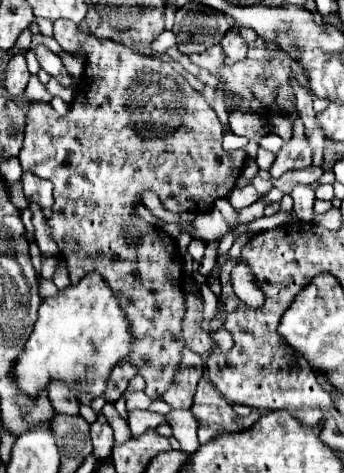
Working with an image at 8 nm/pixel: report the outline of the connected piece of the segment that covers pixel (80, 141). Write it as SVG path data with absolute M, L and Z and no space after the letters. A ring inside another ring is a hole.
M60 20L60 22L54 22L54 38L56 38L56 42L66 50L66 52L74 52L74 50L78 50L78 48L84 48L86 50L86 54L84 54L84 60L86 60L86 64L84 64L84 72L78 80L78 88L76 88L76 94L74 94L74 101L72 102L72 105L70 106L70 110L66 116L56 116L56 112L50 108L50 104L46 104L46 102L34 102L32 106L30 106L30 110L28 110L28 114L26 114L26 136L24 136L24 148L22 148L22 152L20 152L20 164L22 164L22 168L24 170L30 170L30 172L34 172L34 174L38 174L40 178L46 178L46 180L50 180L52 184L54 185L54 190L53 190L53 196L54 196L54 205L52 208L52 216L50 219L47 219L47 224L51 230L51 235L54 241L62 248L59 248L60 255L64 258L65 262L67 262L67 269L69 271L70 275L70 280L76 279L77 281L80 281L82 279L82 276L84 274L88 274L88 272L98 272L102 278L104 278L104 282L110 286L110 290L114 292L114 296L116 296L116 300L118 300L118 304L122 306L122 310L126 312L126 320L128 320L128 324L130 324L130 332L132 332L132 336L134 336L134 344L132 344L132 350L130 350L130 354L112 370L112 374L110 374L110 378L108 378L108 386L106 386L106 390L104 390L104 398L106 398L106 402L116 402L118 398L122 398L122 394L124 394L124 390L126 390L126 386L128 386L128 380L130 378L133 378L135 375L140 374L140 376L144 376L144 380L146 380L146 394L150 396L150 398L158 398L160 394L164 394L168 388L170 388L170 384L173 383L174 376L178 372L176 364L178 364L178 360L180 360L180 350L182 350L182 328L180 328L180 324L182 324L182 318L184 318L184 312L186 312L186 296L184 296L184 274L182 274L182 260L178 260L178 248L176 248L176 242L174 240L170 240L166 234L162 234L162 232L158 232L158 230L154 230L154 232L144 232L144 236L140 236L140 240L138 242L134 242L134 238L132 236L126 236L126 232L124 232L124 225L129 225L130 223L134 222L134 208L140 204L140 198L142 198L142 192L146 192L146 190L152 190L152 192L156 192L158 194L158 198L160 198L160 202L162 202L162 206L166 208L166 210L170 210L170 212L176 212L176 214L180 214L180 212L208 212L208 210L212 210L212 206L214 206L214 200L218 200L218 198L226 198L230 192L232 192L232 188L236 186L236 180L238 180L238 176L242 174L242 168L244 168L244 160L246 160L246 154L244 154L244 150L234 150L234 152L230 151L225 151L223 146L222 146L222 136L224 136L224 124L220 122L220 120L216 120L216 114L212 112L212 108L204 102L204 96L202 94L198 94L188 82L180 82L180 80L184 80L184 78L180 78L180 74L174 70L174 66L172 64L166 64L166 62L160 62L158 58L148 58L148 56L140 56L140 54L136 54L136 52L132 52L132 50L128 50L126 46L122 46L122 44L118 44L118 42L112 42L112 40L98 40L98 38L92 38L90 34L86 34L86 32L80 32L78 30L78 26L72 26L72 22L68 22L68 20ZM88 82L96 82L96 90L92 90L92 86L88 86ZM132 114L147 114L144 116L144 127L140 127L140 129L145 129L145 130L151 130L153 129L159 129L159 130L164 130L164 131L159 131L159 130L154 130L153 133L147 133L146 131L143 130L143 132L138 132L138 136L136 138L130 138L132 134L136 134L136 126L132 124ZM122 132L126 132L126 138L120 138L120 134ZM71 244L74 244L75 247L77 248L82 248L82 261L78 261L78 259L73 259L73 252L75 252L73 246ZM168 258L176 258L176 266L164 266L164 262L168 262Z

